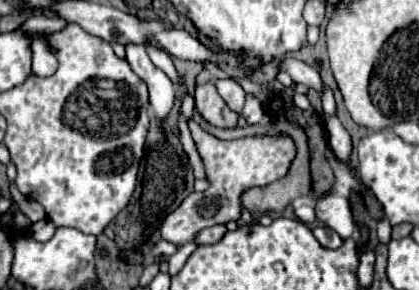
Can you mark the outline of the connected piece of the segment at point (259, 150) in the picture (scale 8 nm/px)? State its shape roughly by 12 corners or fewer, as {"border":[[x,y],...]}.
{"border":[[188,121],[210,188],[160,226],[172,244],[240,220],[242,192],[286,176],[288,134],[218,140]]}

